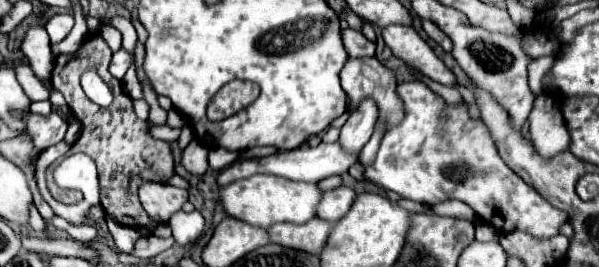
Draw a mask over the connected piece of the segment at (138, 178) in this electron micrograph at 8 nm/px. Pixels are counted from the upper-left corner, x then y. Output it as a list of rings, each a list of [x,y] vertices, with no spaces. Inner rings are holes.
[[[91,36],[75,54],[57,56],[53,76],[51,76],[51,86],[65,96],[71,112],[81,122],[81,134],[67,154],[83,152],[93,158],[99,172],[99,192],[101,192],[101,204],[105,212],[113,214],[119,220],[119,224],[139,230],[151,224],[151,218],[147,216],[137,196],[139,186],[145,182],[167,184],[167,180],[175,174],[175,160],[173,160],[171,146],[167,142],[151,138],[147,130],[149,124],[135,116],[131,98],[123,92],[121,82],[109,74],[111,54],[113,54],[111,48],[105,44],[101,36]],[[87,70],[97,72],[103,78],[103,82],[111,88],[113,102],[107,108],[97,106],[85,96],[79,80],[81,80],[81,74]]]

